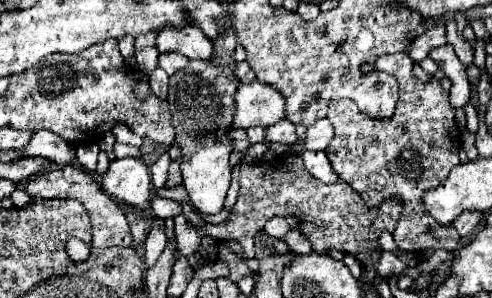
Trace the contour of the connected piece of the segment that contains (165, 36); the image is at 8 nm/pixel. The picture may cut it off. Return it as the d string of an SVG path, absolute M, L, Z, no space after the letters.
M163 28L157 34L159 52L181 52L193 60L213 60L213 44L211 40L197 28Z

